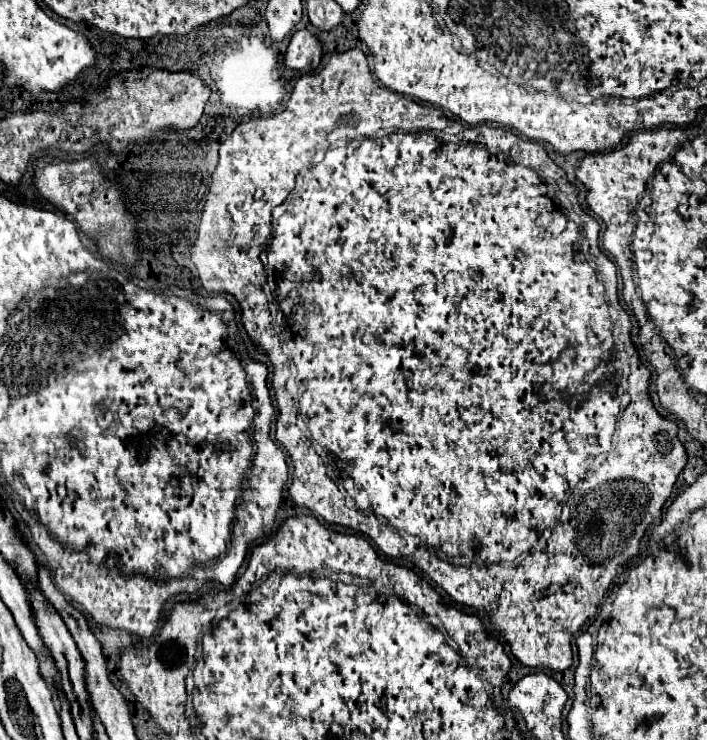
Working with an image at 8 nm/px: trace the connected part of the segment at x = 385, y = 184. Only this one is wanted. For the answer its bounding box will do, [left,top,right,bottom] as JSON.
[192,48,688,672]

